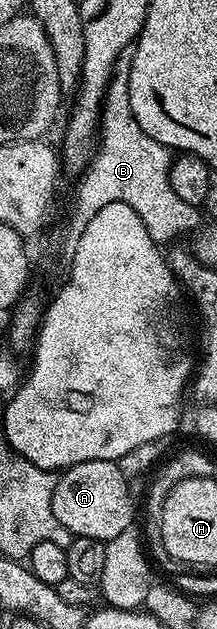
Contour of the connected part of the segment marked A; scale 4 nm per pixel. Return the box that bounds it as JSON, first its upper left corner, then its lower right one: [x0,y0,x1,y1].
[53,459,135,541]

